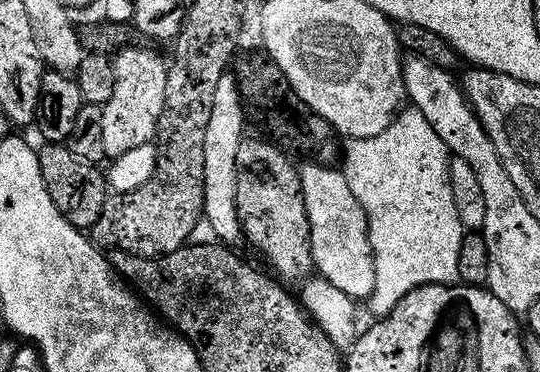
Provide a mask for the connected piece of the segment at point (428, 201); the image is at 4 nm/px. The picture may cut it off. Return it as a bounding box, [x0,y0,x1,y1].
[342,106,466,317]

